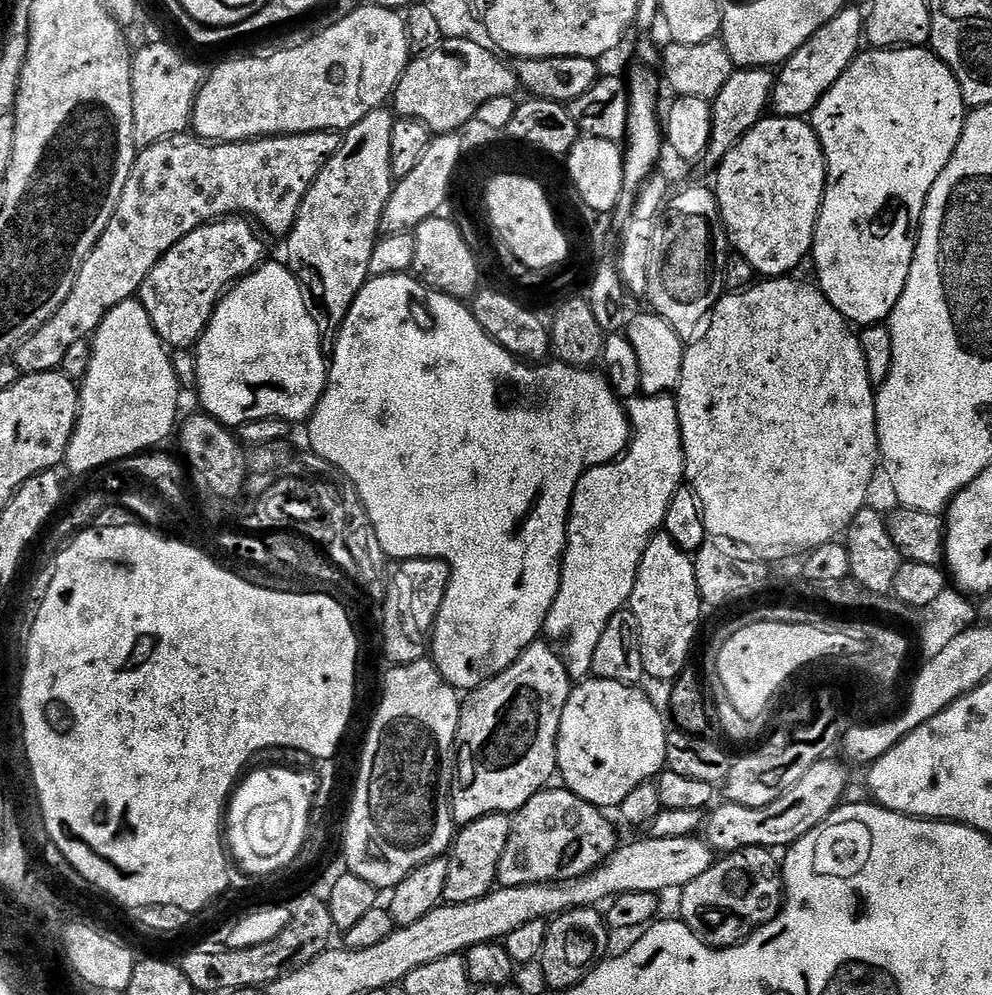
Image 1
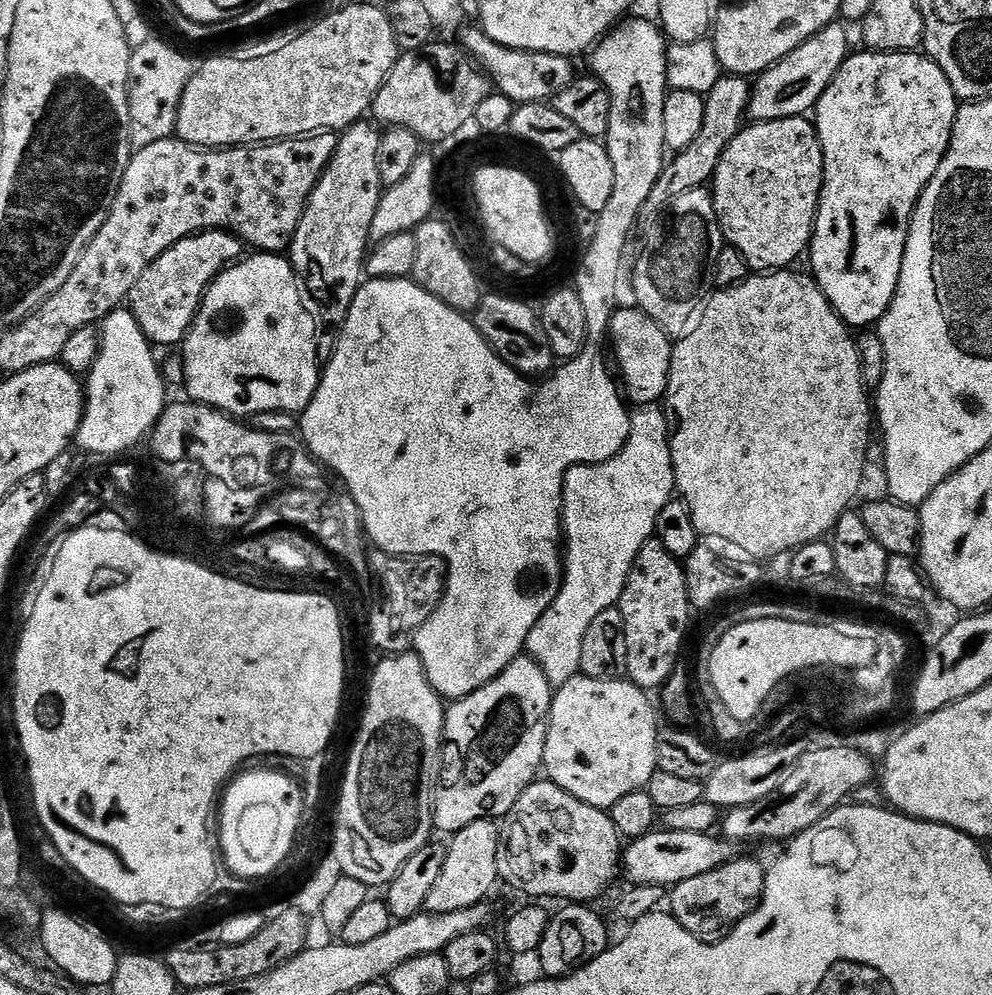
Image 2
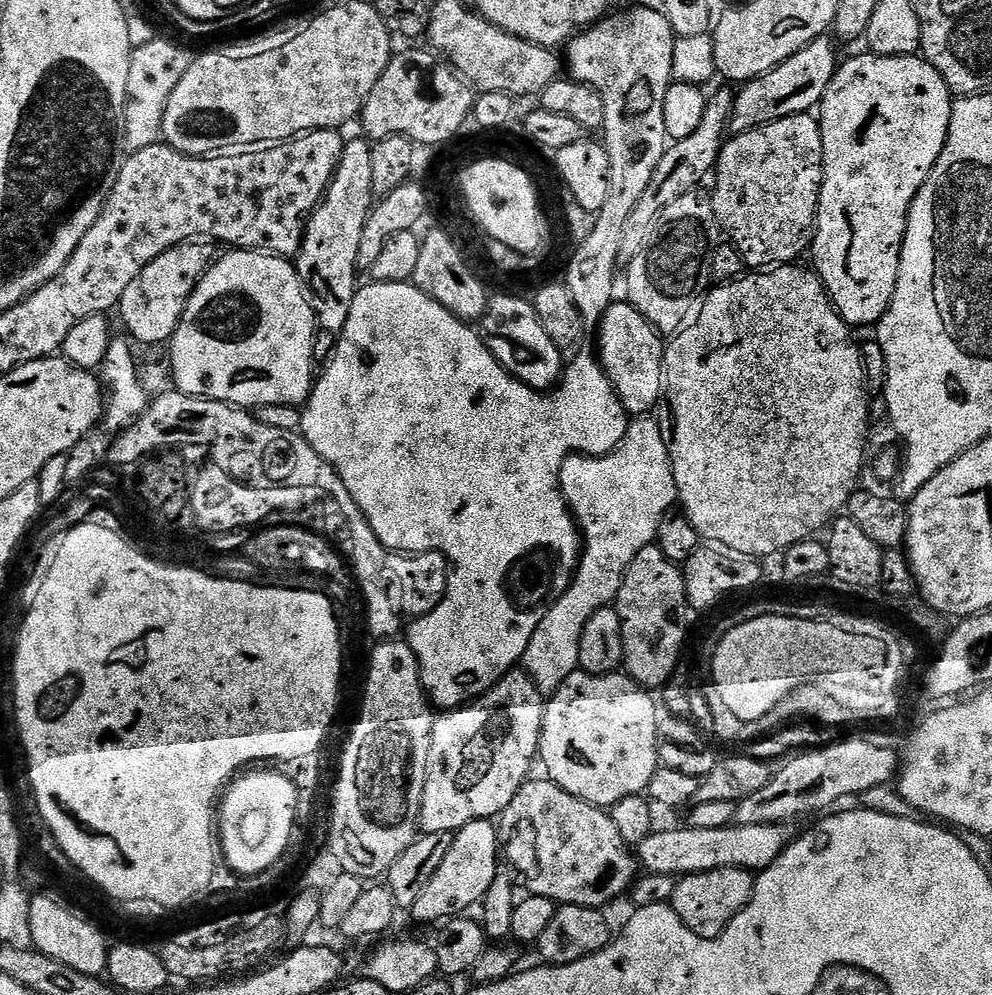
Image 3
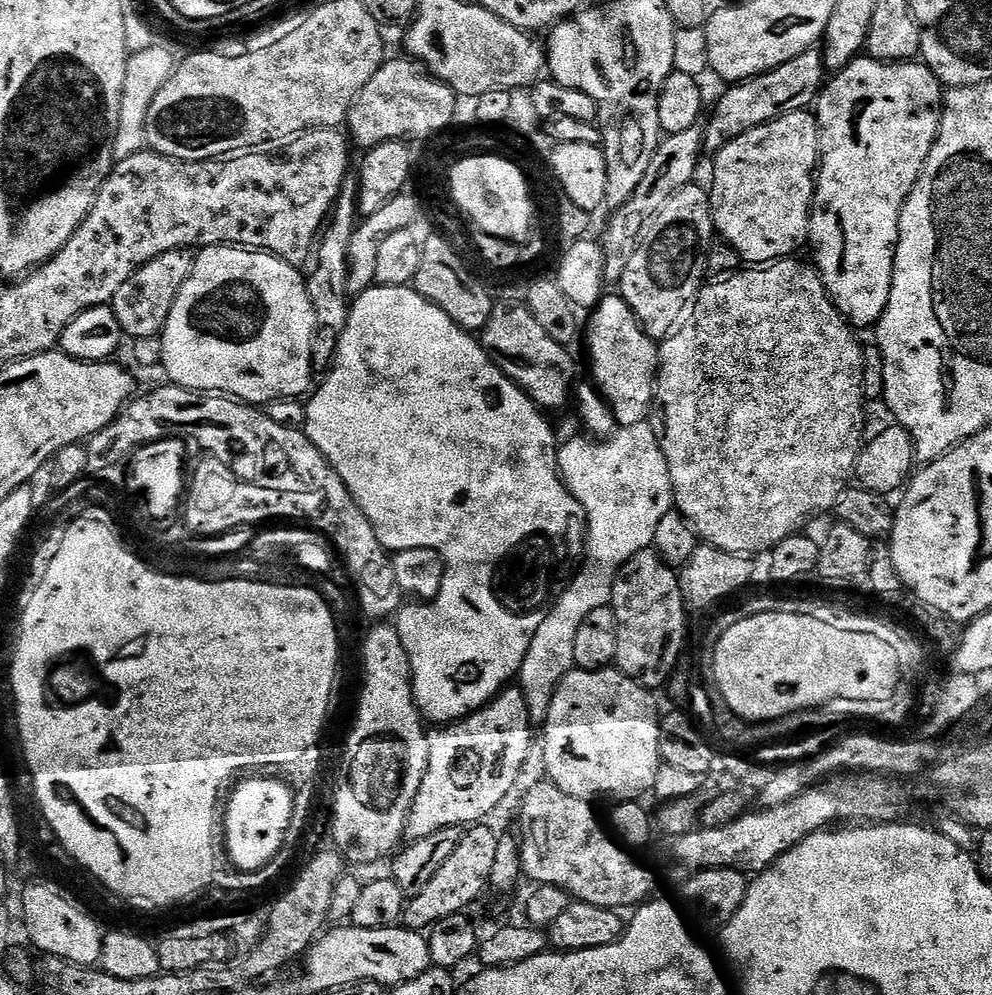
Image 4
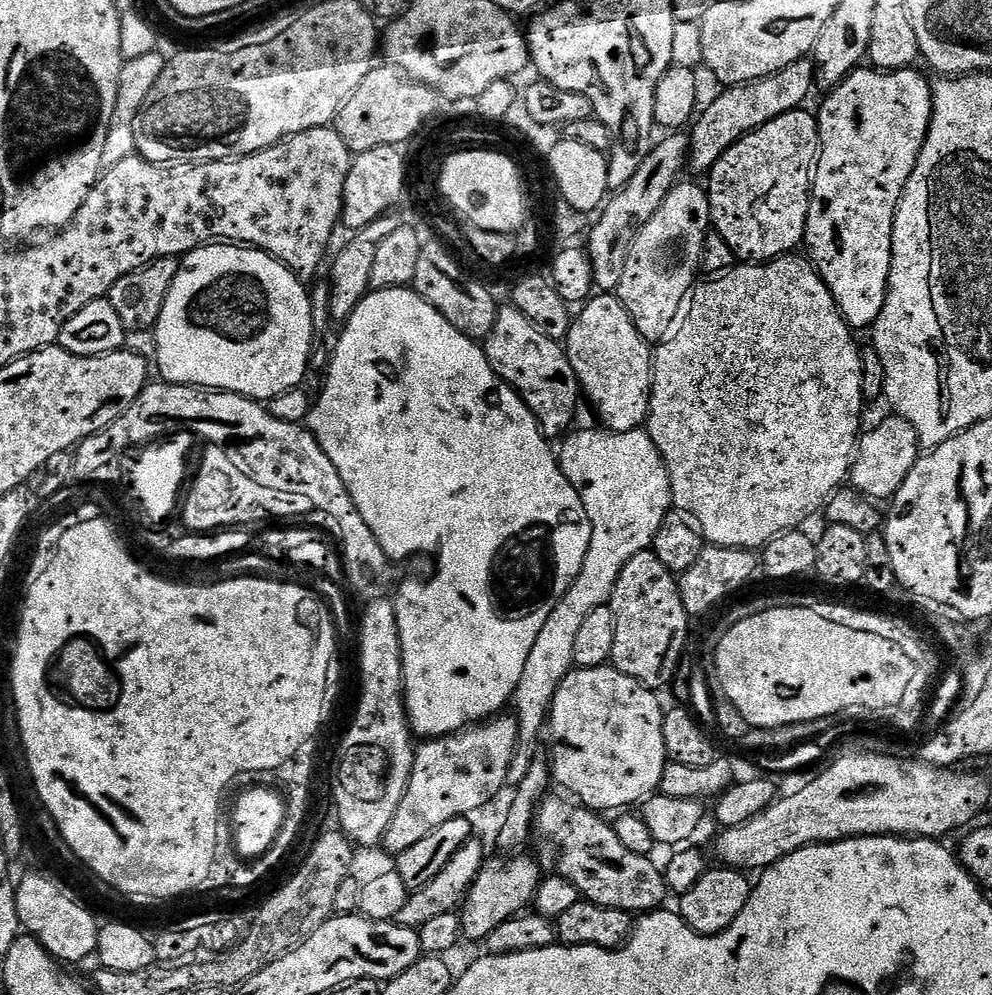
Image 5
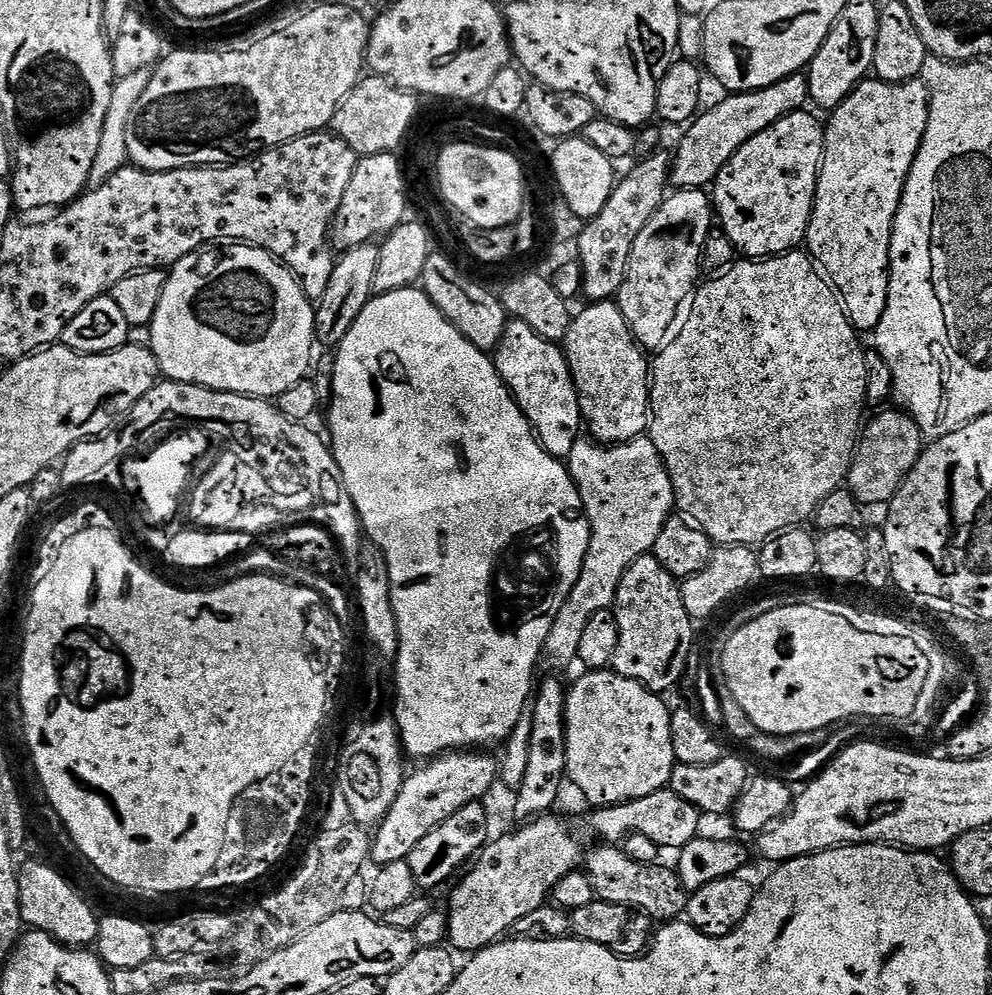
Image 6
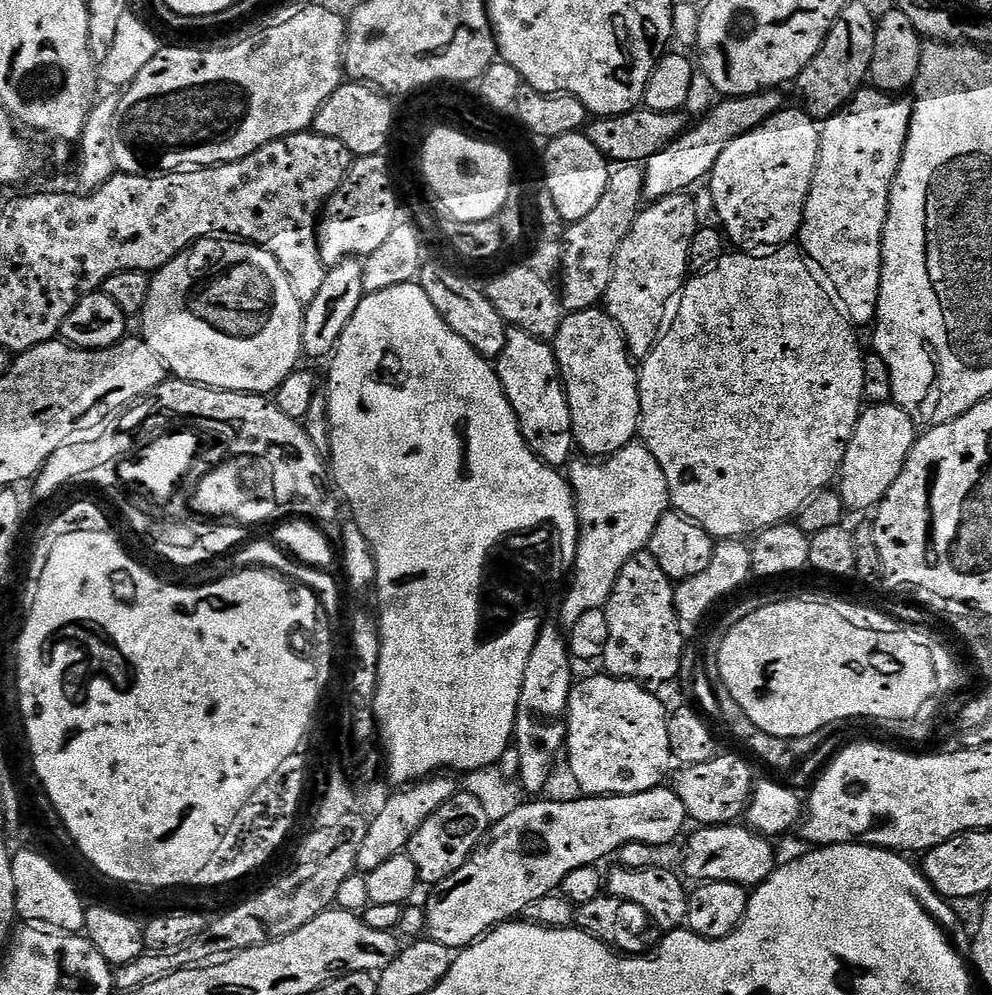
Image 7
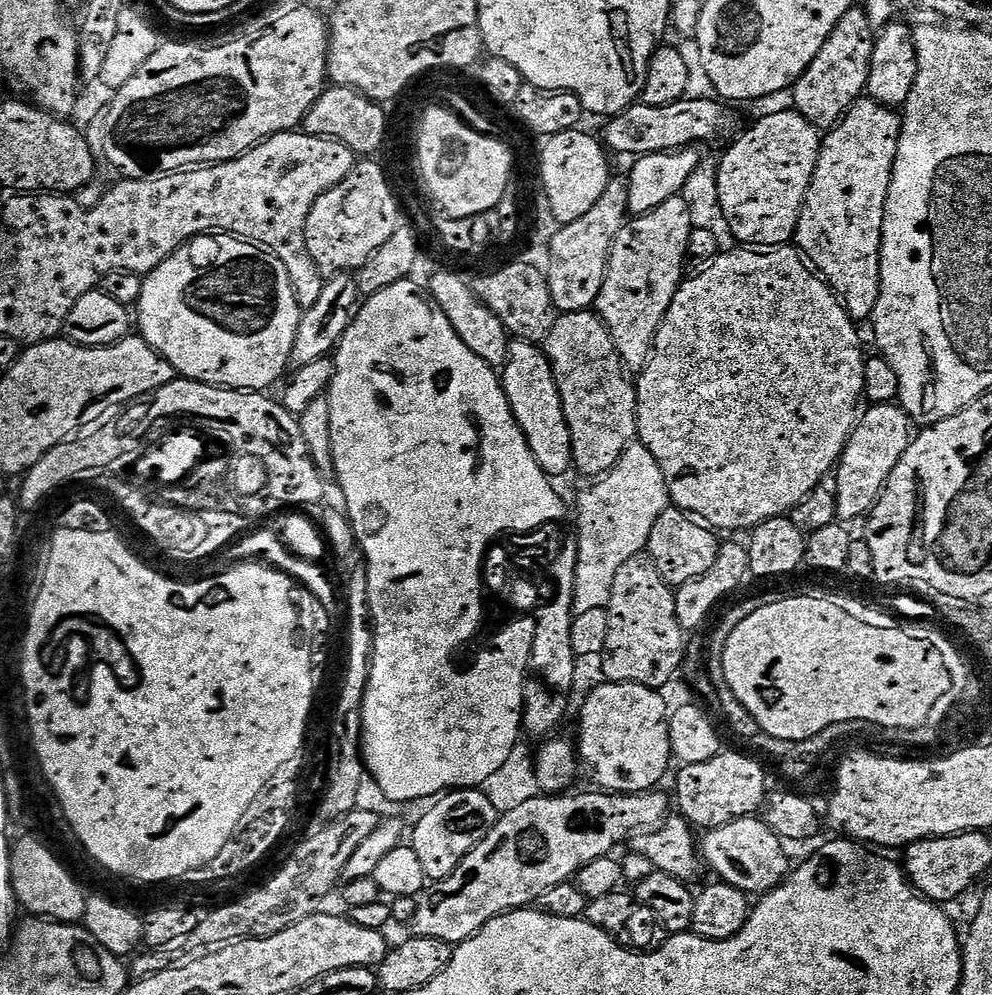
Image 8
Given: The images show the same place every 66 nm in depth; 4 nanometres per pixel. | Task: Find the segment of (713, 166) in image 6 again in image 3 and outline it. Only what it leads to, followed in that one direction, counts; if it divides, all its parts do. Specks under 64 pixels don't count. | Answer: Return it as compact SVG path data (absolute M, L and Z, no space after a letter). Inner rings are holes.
M823 35L818 37L817 40L811 40L802 51L790 58L786 58L786 62L782 62L777 68L771 68L766 74L756 76L752 80L747 81L741 87L744 89L735 93L732 102L732 117L728 119L728 132L732 134L749 132L755 128L762 127L764 124L781 120L787 116L803 116L811 113L826 94L826 86L830 86L830 82L834 78L838 67L836 48L828 39L827 35Z

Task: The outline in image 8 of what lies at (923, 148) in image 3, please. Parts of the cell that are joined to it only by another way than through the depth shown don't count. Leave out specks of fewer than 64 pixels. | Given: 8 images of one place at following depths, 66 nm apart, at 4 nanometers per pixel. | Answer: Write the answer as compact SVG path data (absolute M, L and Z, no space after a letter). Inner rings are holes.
M861 98L852 105L839 124L823 137L814 178L808 187L800 221L794 237L811 267L828 282L853 322L871 321L880 293L880 247L884 207L892 185L892 171L898 154L902 116L871 98Z

